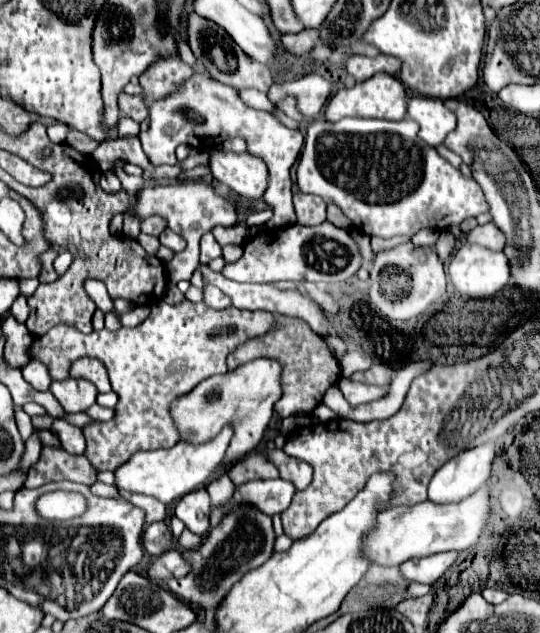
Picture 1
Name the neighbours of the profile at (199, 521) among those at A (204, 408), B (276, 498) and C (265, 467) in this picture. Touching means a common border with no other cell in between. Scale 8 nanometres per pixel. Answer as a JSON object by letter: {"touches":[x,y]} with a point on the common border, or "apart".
{"A":"apart","B":{"touches":[208,518]},"C":"apart"}

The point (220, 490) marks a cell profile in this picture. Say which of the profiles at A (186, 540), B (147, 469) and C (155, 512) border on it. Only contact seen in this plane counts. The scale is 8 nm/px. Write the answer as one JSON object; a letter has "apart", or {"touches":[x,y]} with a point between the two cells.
{"A":"apart","B":{"touches":[209,479]},"C":"apart"}

